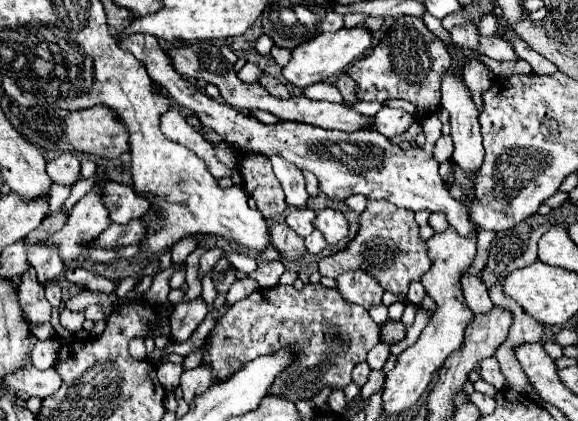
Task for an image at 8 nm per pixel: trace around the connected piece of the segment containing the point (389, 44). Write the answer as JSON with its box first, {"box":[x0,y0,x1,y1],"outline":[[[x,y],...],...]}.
{"box":[346,17,450,117],"outline":[[[398,17],[384,39],[362,59],[354,61],[346,73],[358,83],[360,101],[406,99],[418,107],[418,117],[440,109],[440,77],[450,65],[450,55],[442,39],[434,39],[430,29],[418,17]]]}

